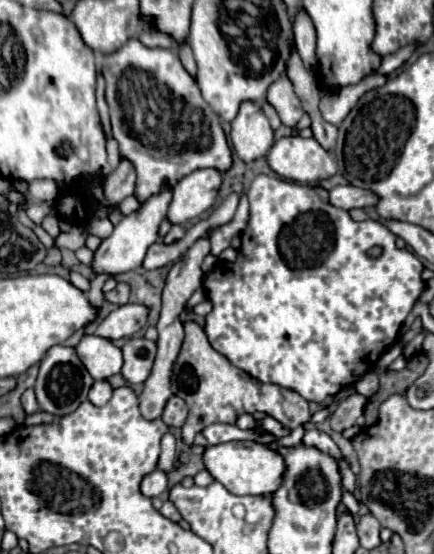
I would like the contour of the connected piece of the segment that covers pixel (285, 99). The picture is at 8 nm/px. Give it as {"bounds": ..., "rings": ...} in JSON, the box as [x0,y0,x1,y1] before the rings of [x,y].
{"bounds":[266,76,304,128],"rings":[[[280,76],[270,88],[268,88],[268,94],[266,94],[266,100],[274,106],[274,110],[278,112],[280,120],[284,126],[290,126],[294,128],[296,122],[302,118],[304,110],[302,110],[302,104],[298,100],[298,96],[294,94],[292,90],[292,84],[286,76]]]}

